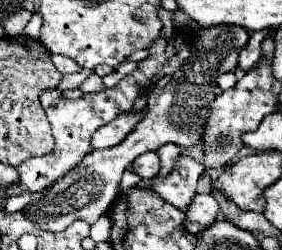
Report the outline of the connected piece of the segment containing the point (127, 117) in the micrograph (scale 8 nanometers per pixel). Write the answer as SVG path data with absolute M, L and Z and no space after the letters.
M144 110L138 112L138 114L134 114L134 112L120 114L120 118L112 120L110 124L104 124L100 130L94 132L90 148L92 148L92 150L100 150L100 148L116 146L118 142L122 142L122 140L126 138L126 134L134 128L134 124L140 122L142 116L144 116Z

